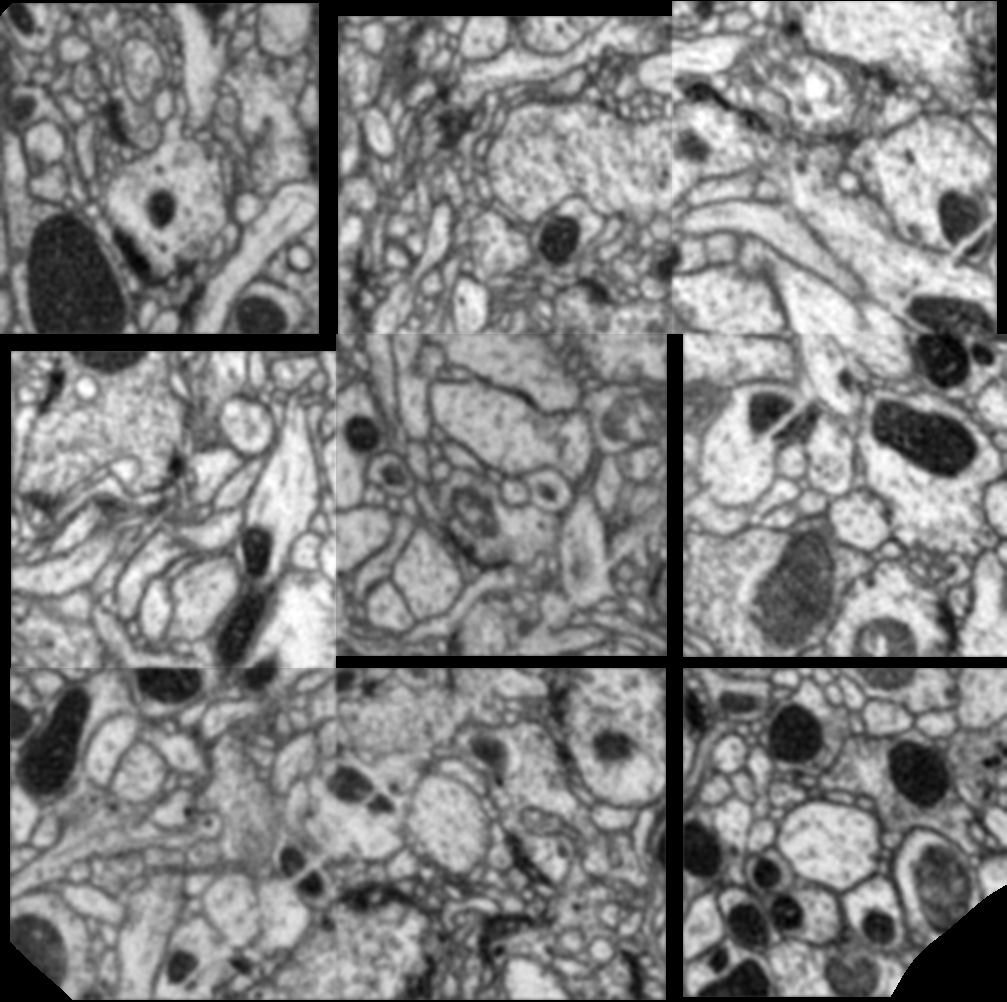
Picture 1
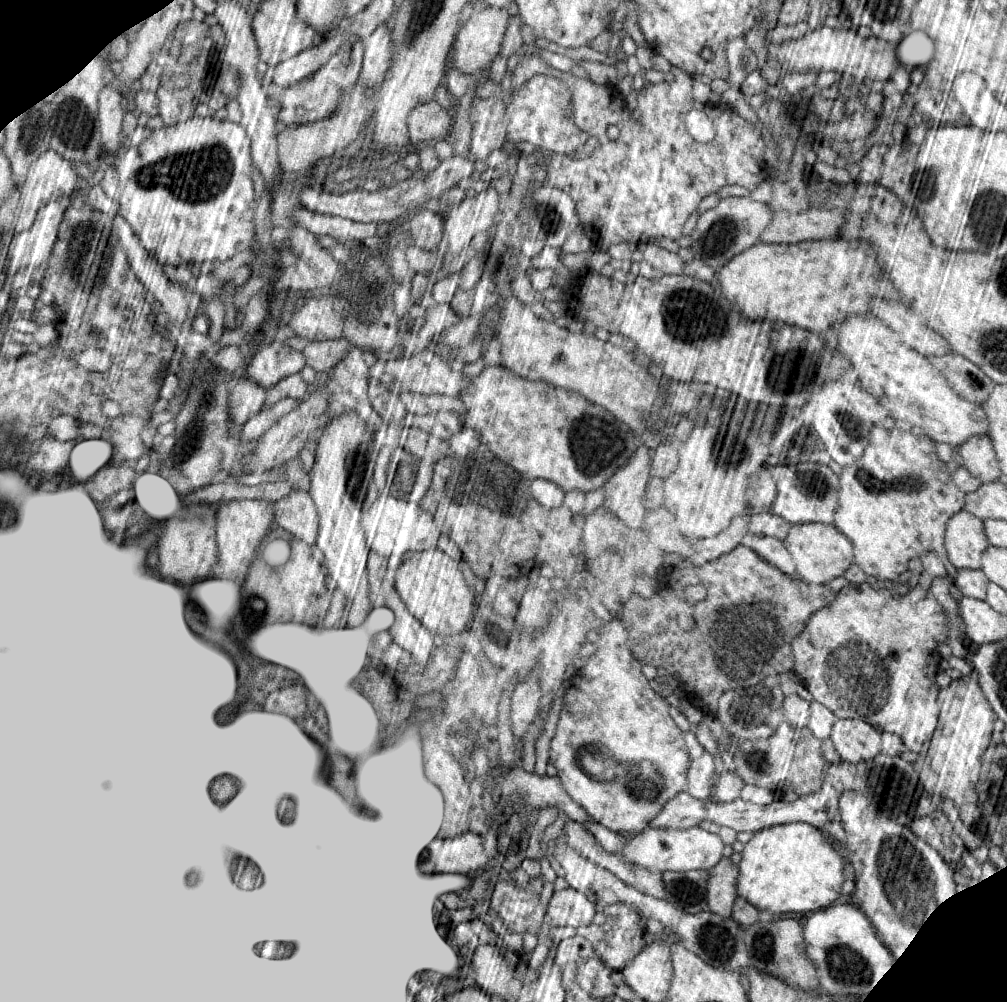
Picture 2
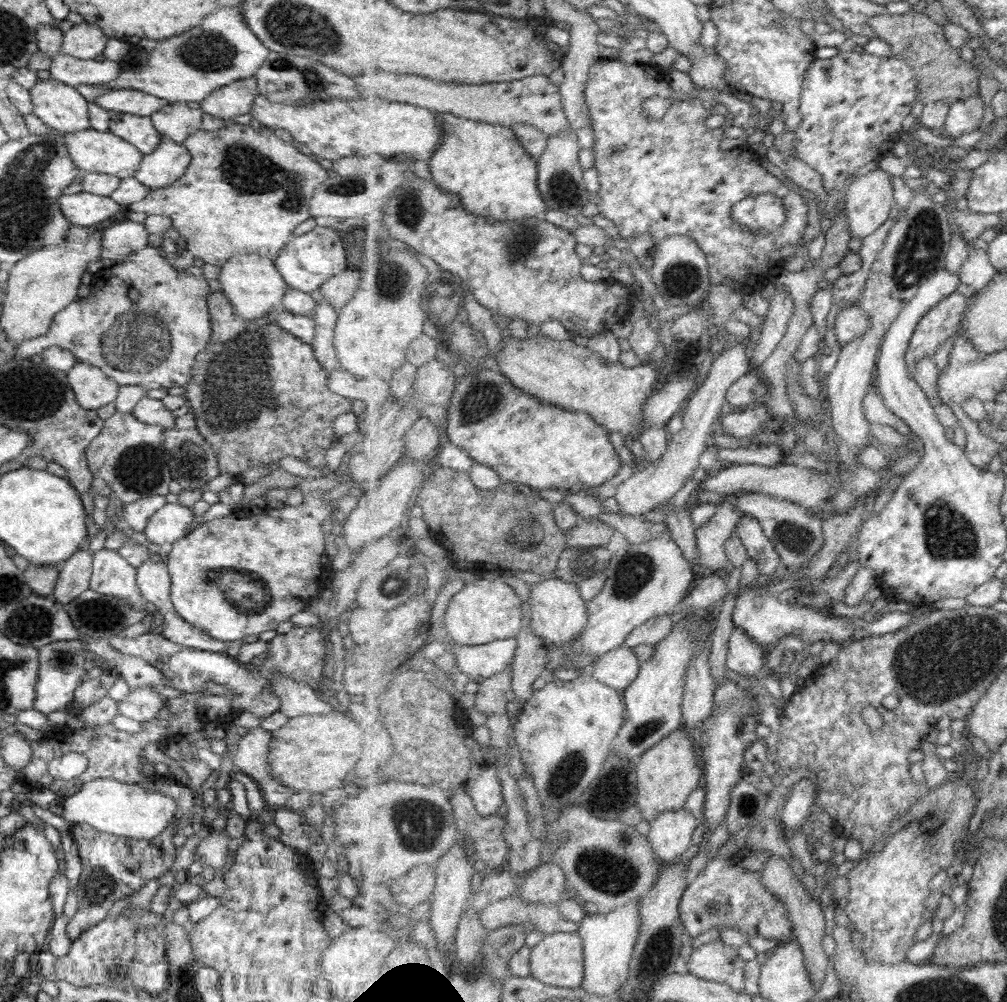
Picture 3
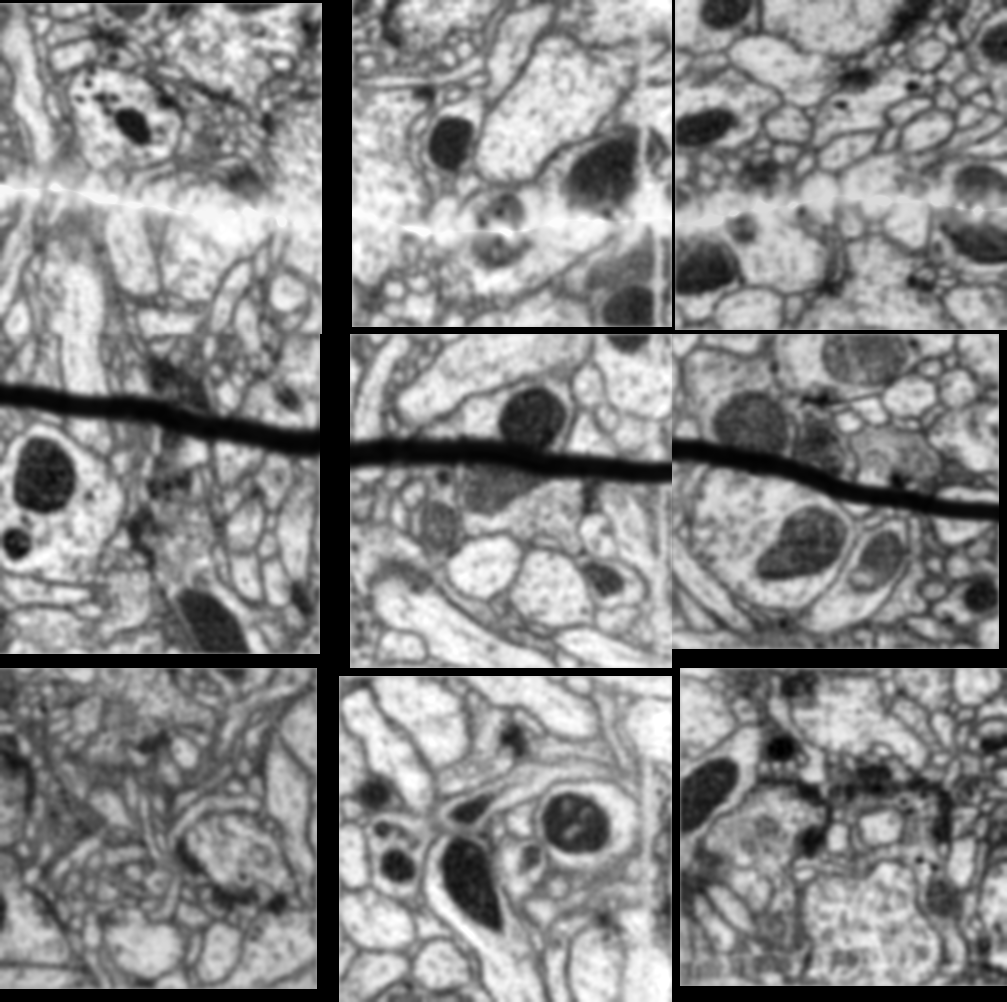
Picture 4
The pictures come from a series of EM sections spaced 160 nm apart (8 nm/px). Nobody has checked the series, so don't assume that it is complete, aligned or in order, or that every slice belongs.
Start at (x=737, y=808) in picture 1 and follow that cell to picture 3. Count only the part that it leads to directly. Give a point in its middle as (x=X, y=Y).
(x=108, y=574)

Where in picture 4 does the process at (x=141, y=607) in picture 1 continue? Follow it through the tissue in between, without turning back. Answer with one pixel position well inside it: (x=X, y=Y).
(x=348, y=857)

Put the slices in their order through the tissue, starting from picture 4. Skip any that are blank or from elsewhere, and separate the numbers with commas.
4, 2, 3, 1

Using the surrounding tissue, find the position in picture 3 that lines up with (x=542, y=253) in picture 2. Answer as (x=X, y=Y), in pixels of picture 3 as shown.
(x=666, y=311)

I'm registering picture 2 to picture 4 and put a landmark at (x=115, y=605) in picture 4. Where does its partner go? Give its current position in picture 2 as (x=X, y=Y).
(x=157, y=296)

